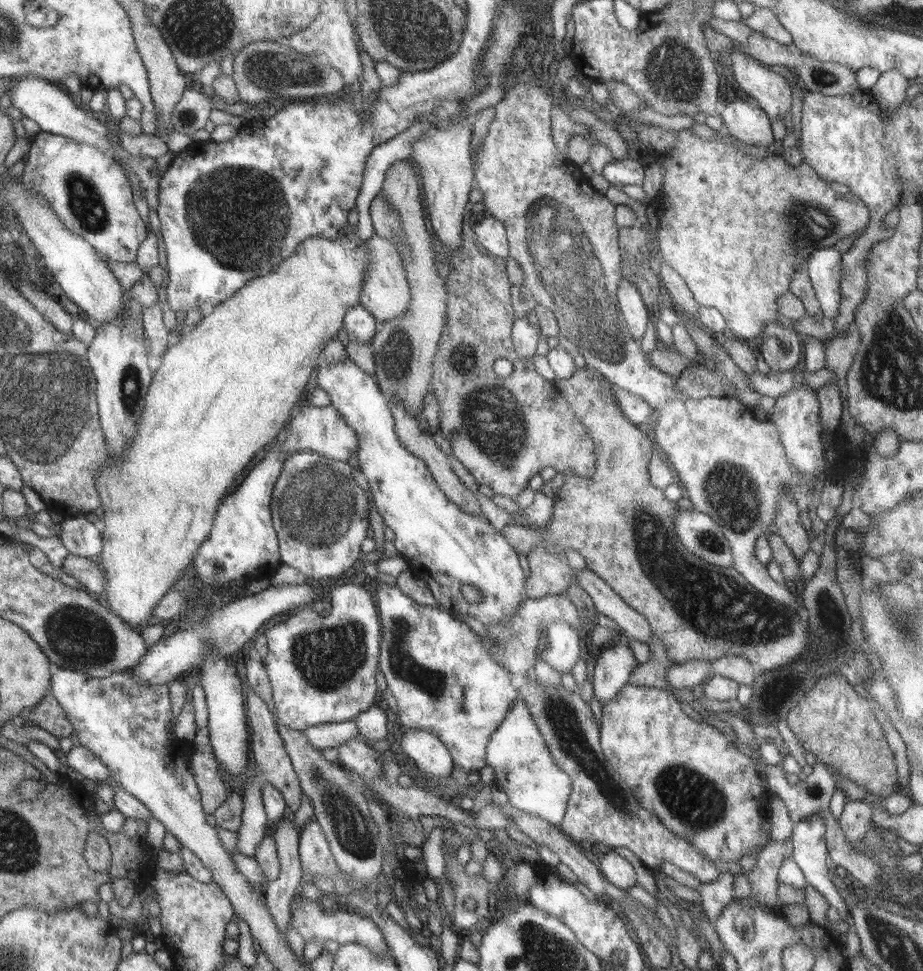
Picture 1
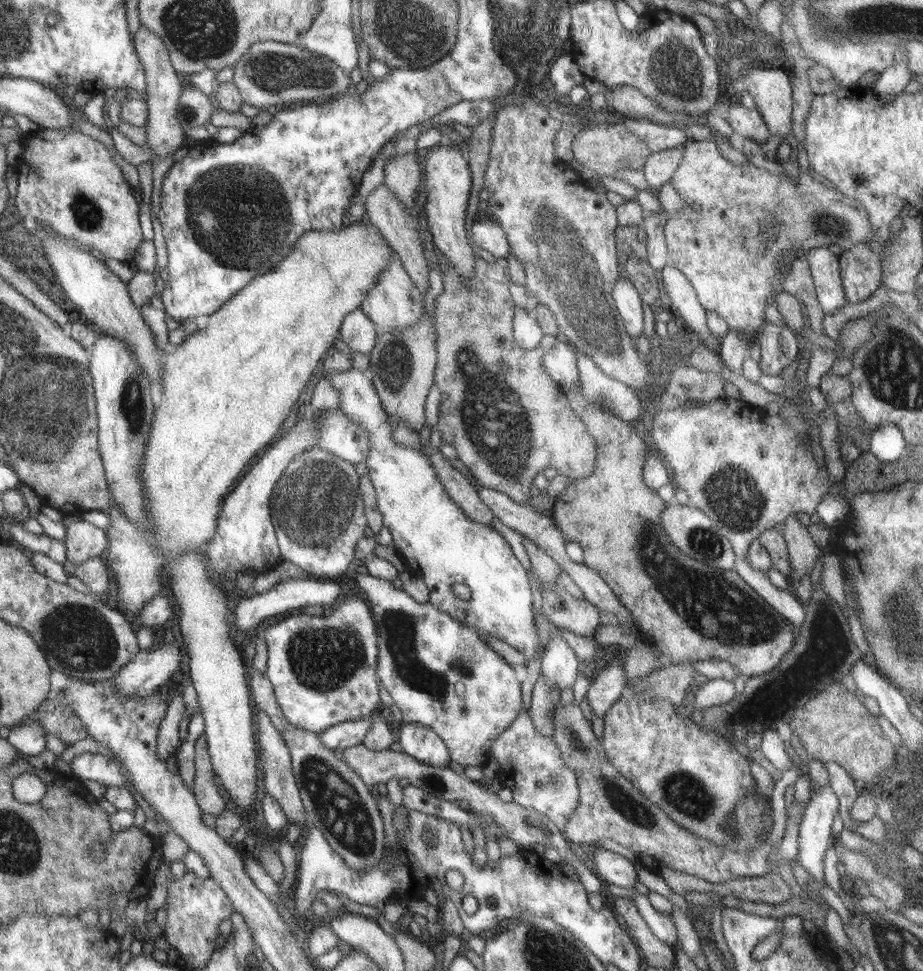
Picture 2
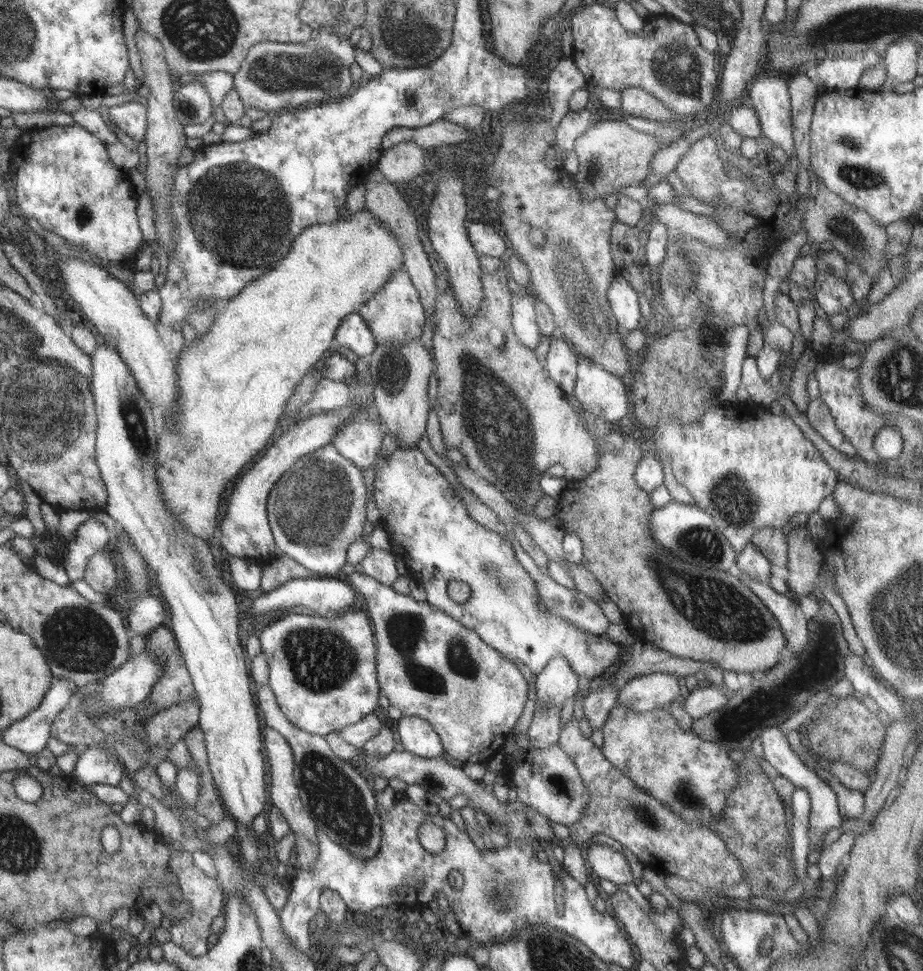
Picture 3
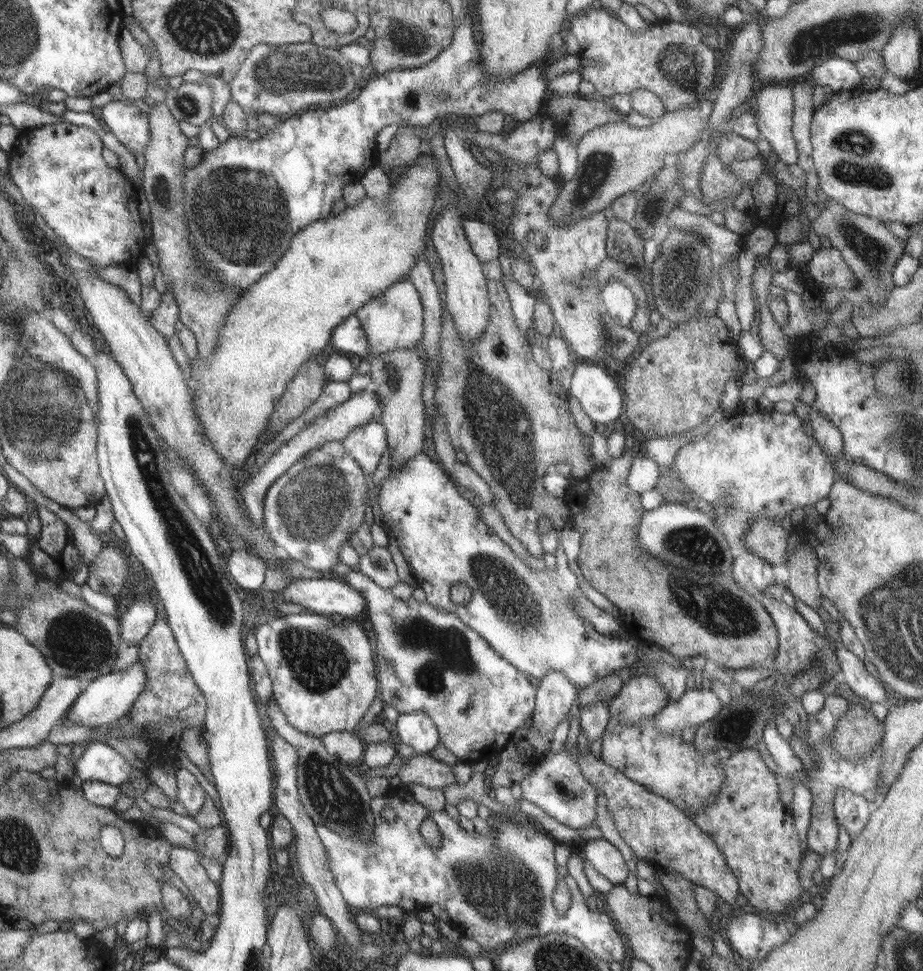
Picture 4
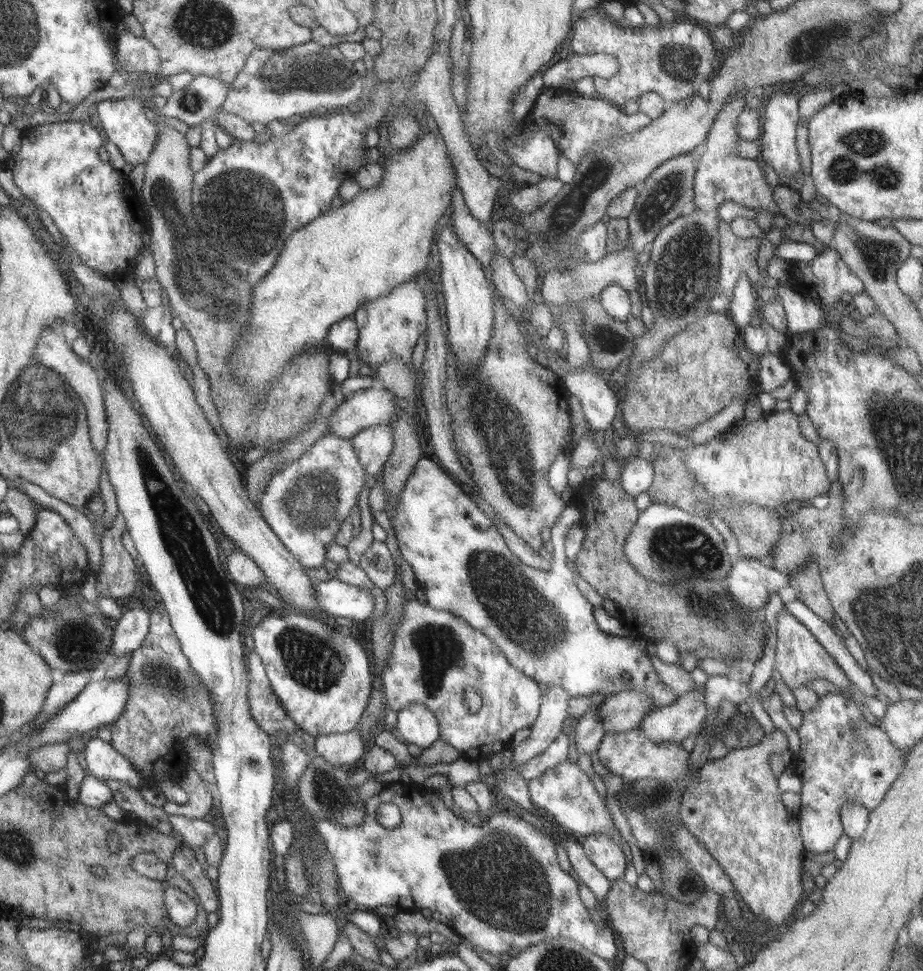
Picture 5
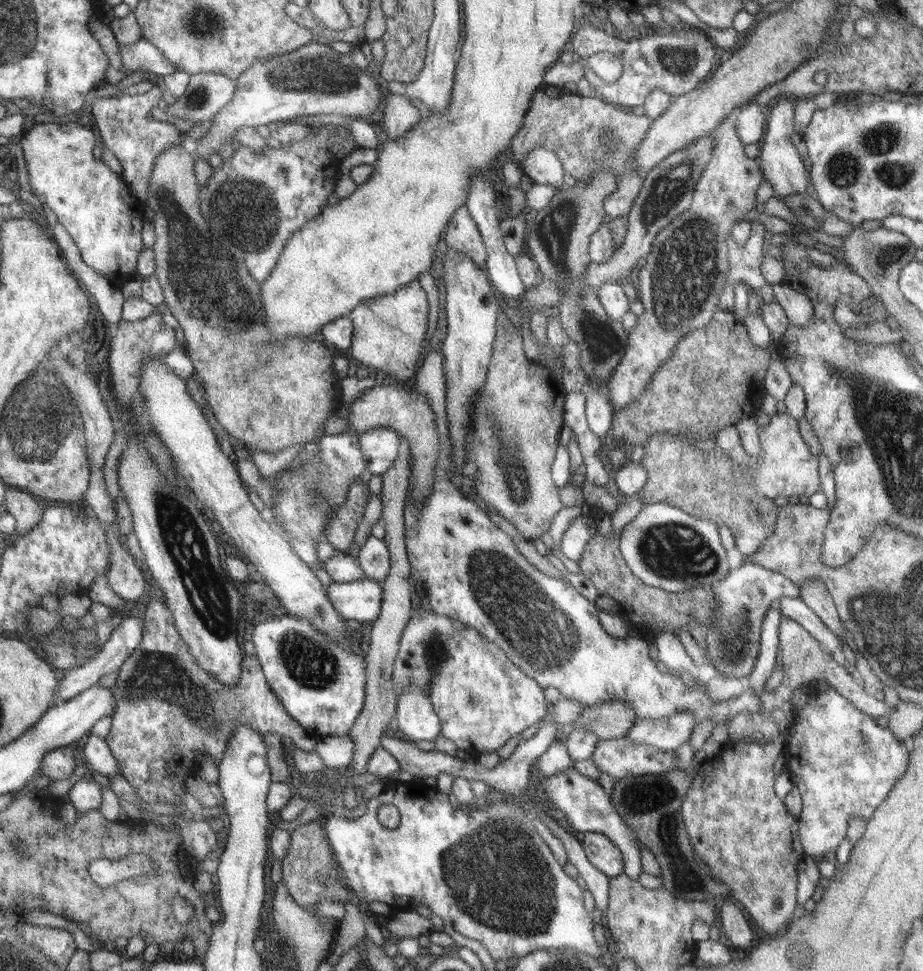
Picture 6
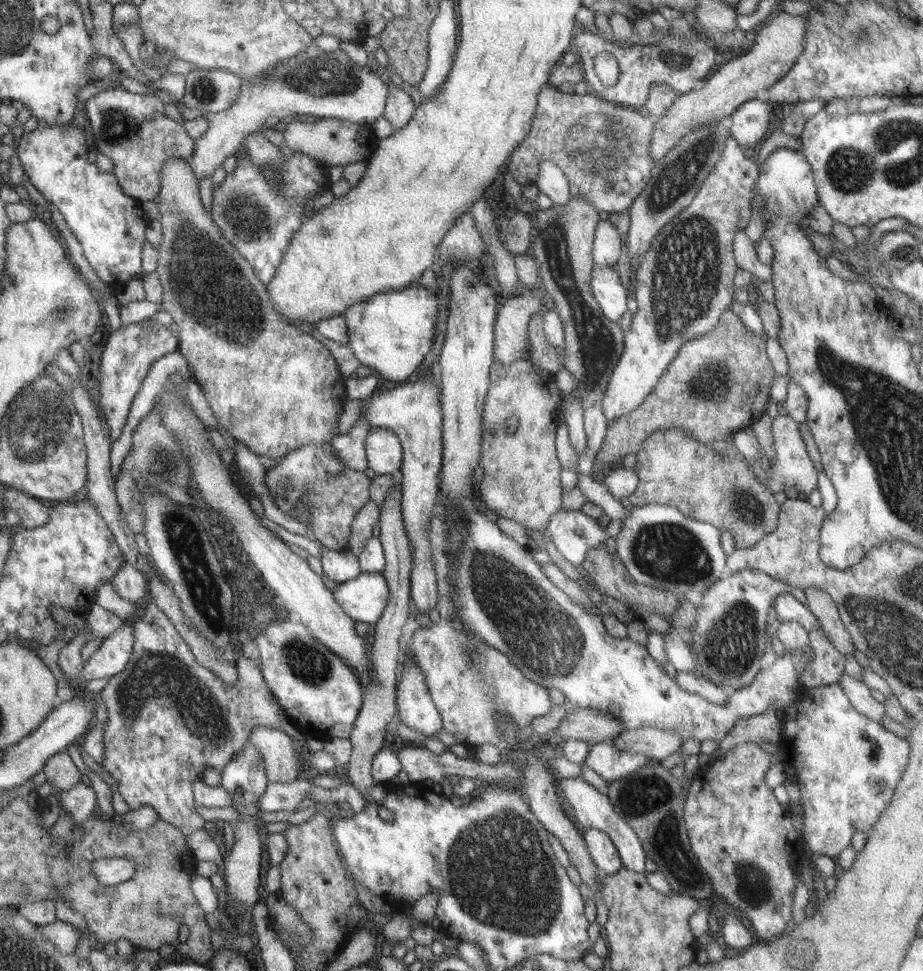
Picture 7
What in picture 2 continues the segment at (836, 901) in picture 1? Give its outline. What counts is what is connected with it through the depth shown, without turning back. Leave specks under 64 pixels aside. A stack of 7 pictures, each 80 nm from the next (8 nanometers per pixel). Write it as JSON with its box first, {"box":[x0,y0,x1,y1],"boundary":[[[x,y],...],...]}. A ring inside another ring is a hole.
{"box":[795,784,839,882],"boundary":[[[829,784],[816,789],[811,794],[807,809],[803,812],[803,817],[795,832],[799,844],[798,857],[801,858],[802,866],[811,874],[811,880],[825,882],[823,877],[823,858],[827,848],[835,840],[832,835],[832,822],[834,822],[836,813],[839,812],[839,806],[839,798]]]}

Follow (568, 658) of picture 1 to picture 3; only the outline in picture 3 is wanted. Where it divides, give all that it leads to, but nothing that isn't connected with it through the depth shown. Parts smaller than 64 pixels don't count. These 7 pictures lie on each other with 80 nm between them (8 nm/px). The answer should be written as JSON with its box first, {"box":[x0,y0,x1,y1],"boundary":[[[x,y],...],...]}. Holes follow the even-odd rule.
{"box":[535,657,578,707],"boundary":[[[563,657],[553,658],[542,673],[536,675],[535,689],[537,704],[544,707],[558,707],[578,694],[578,675]]]}

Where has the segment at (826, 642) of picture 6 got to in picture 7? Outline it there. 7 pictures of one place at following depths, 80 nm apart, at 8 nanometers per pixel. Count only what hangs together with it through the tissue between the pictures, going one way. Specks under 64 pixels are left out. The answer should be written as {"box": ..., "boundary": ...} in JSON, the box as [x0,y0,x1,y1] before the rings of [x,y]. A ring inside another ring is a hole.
{"box":[773,593,827,638],"boundary":[[[782,593],[774,599],[773,615],[781,622],[799,622],[809,631],[818,629],[819,632],[822,633],[822,637],[824,636],[824,638],[827,638],[823,630],[821,630],[821,624],[813,615],[813,612],[806,604],[802,604],[799,600],[796,600],[796,597],[792,596],[790,593]]]}

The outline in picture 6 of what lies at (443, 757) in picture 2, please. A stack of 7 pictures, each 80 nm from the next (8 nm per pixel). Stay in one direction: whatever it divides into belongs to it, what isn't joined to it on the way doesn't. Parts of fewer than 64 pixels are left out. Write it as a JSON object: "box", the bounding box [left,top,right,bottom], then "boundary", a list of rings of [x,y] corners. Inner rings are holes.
{"box":[395,685,442,743],"boundary":[[[410,685],[397,698],[395,718],[402,738],[410,743],[436,740],[442,734],[442,720],[419,686]]]}

